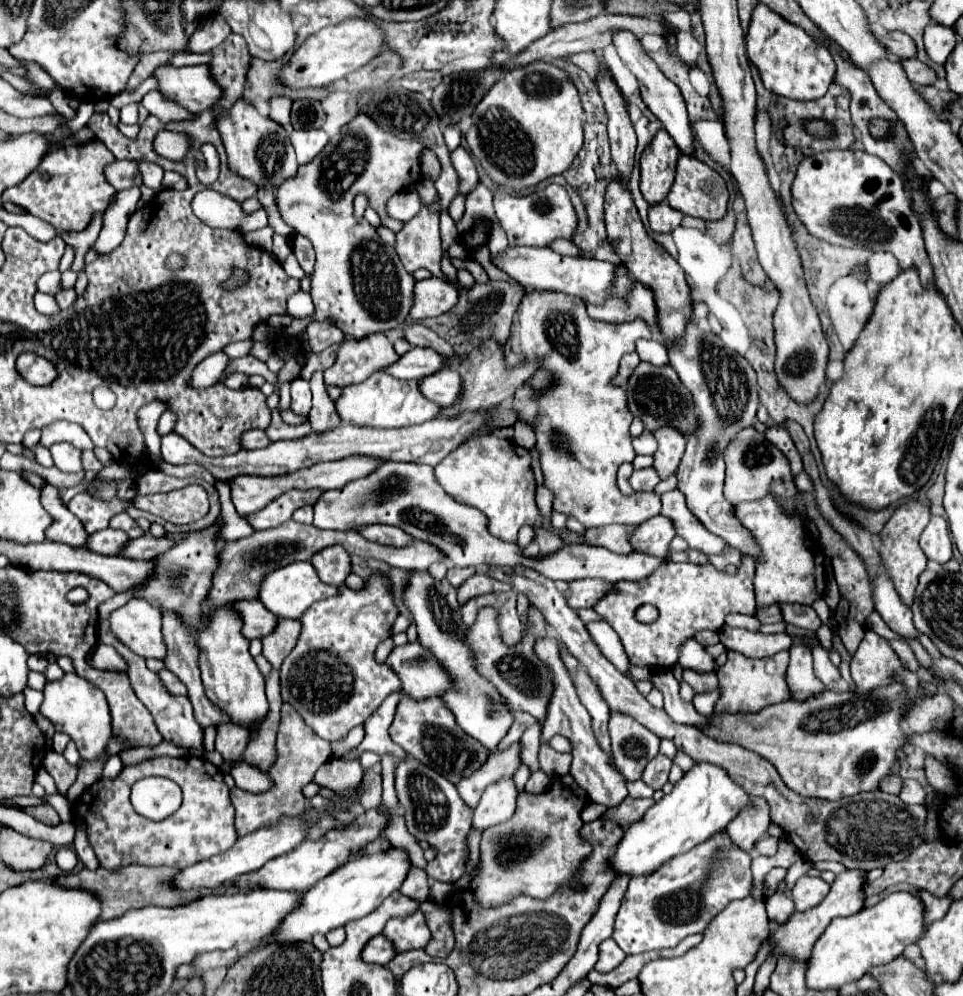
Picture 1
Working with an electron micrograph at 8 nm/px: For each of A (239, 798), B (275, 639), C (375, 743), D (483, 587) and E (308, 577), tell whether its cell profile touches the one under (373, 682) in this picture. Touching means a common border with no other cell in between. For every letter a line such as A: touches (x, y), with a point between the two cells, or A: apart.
A: touches (306, 721)
B: touches (294, 645)
C: touches (380, 705)
D: apart
E: touches (316, 601)

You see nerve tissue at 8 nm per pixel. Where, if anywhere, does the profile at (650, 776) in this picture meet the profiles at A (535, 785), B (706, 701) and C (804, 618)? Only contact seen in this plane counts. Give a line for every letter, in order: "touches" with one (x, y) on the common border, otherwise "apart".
A: apart
B: apart
C: apart

